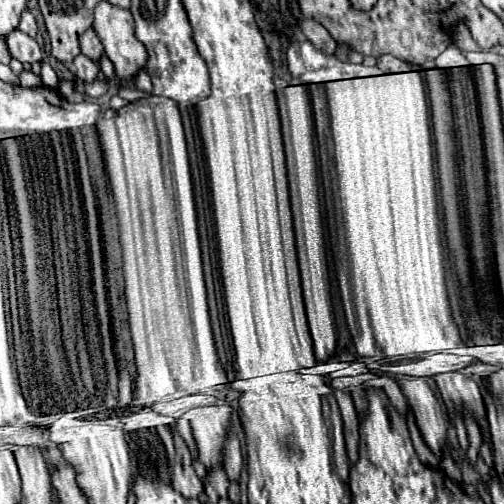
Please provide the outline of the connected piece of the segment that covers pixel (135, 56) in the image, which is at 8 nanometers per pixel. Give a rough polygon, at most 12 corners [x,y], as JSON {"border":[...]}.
{"border":[[100,1],[94,31],[120,79],[146,63],[128,9]]}

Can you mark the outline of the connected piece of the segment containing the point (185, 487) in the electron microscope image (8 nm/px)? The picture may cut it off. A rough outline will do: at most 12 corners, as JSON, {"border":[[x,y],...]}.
{"border":[[172,425],[176,459],[172,487],[186,499],[204,491],[190,451]]}

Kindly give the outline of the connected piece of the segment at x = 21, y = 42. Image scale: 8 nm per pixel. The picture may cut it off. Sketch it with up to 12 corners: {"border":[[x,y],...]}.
{"border":[[20,29],[6,37],[12,59],[42,61],[38,43]]}

